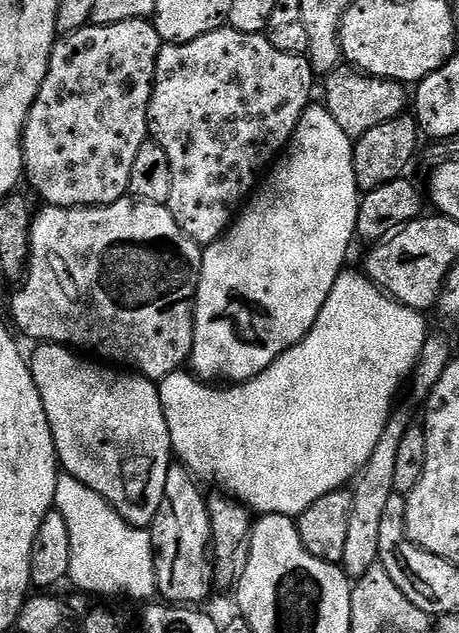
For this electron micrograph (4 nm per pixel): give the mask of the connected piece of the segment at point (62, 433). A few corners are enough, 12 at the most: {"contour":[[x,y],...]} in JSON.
{"contour":[[28,355],[61,470],[149,528],[174,455],[158,383]]}

